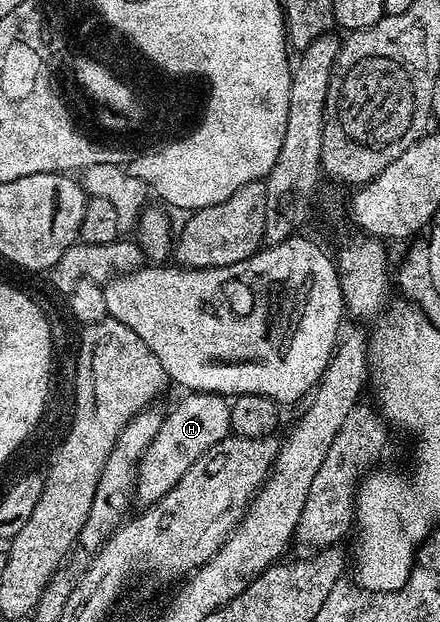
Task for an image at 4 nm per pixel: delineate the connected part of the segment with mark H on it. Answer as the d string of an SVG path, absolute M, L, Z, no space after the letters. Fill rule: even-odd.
M193 391L185 394L186 398L169 414L165 414L162 427L156 439L146 449L146 454L138 461L136 480L132 485L133 492L138 492L142 503L153 503L160 500L216 443L220 443L225 437L231 436L230 432L230 401L220 393L196 393Z

